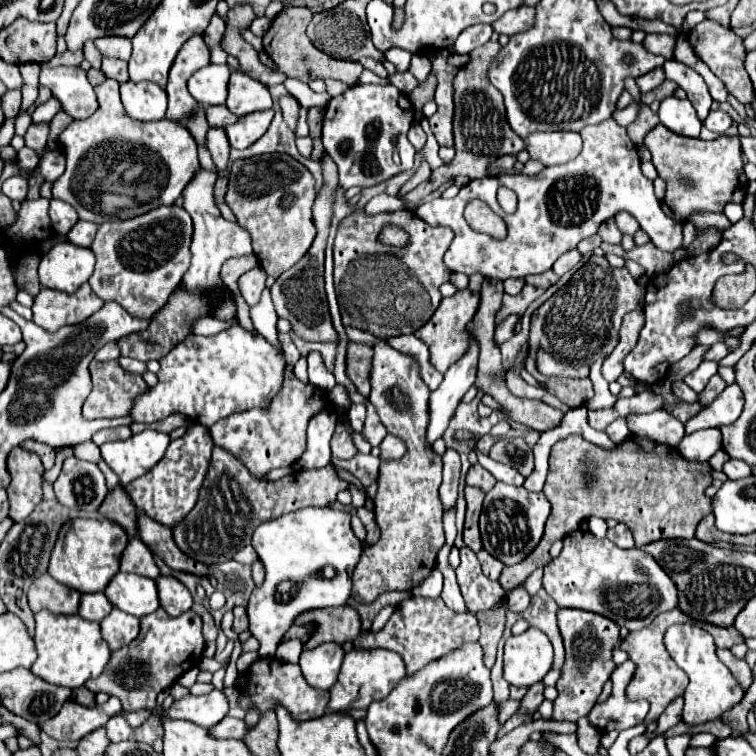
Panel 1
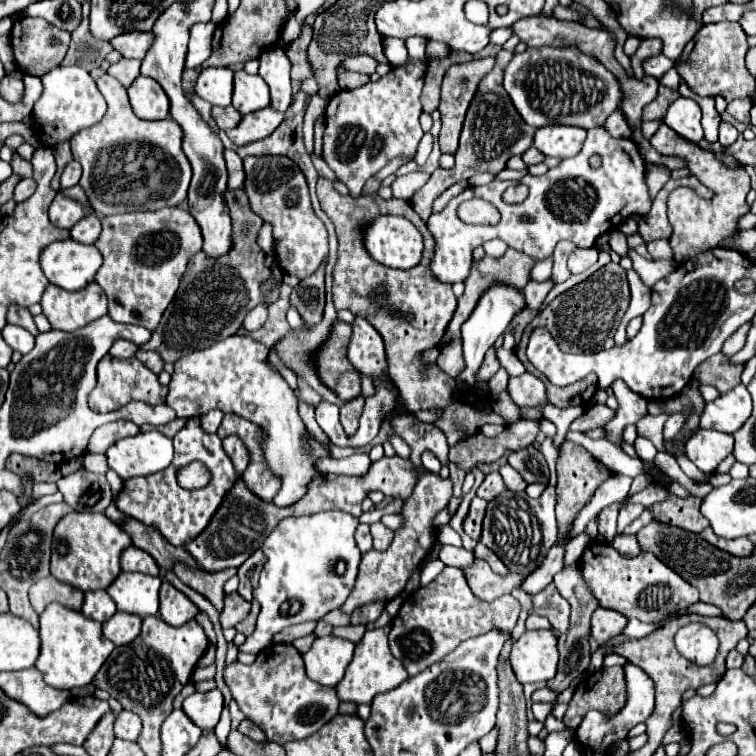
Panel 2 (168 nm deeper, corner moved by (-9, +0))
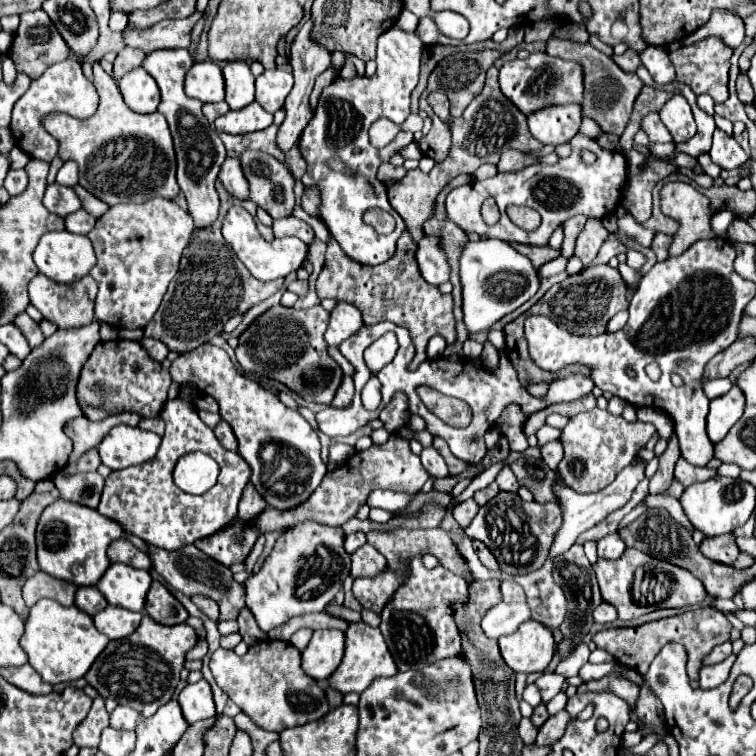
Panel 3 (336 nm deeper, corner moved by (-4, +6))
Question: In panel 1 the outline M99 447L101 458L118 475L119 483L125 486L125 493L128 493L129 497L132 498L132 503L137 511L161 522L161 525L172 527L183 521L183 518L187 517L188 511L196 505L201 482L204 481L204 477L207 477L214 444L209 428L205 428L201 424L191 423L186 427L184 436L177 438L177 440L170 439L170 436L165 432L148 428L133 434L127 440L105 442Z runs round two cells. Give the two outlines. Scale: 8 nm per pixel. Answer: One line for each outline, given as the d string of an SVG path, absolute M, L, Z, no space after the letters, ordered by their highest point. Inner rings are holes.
M191 423L186 427L184 436L177 440L171 439L159 464L143 477L129 482L125 487L125 493L132 498L132 503L137 511L147 514L157 522L161 522L161 525L168 527L183 521L183 518L187 517L188 511L196 505L201 482L204 481L204 477L207 477L213 447L209 428L205 428L201 424Z
M148 428L127 440L105 442L99 447L101 458L118 475L119 483L126 487L159 464L170 441L165 432Z

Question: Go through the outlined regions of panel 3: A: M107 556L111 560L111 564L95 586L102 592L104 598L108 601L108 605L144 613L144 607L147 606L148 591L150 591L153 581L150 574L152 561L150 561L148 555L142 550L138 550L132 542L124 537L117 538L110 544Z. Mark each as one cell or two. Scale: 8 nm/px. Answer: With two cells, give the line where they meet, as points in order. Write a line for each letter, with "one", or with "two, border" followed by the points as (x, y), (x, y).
A: two, border (111, 563), (119, 561), (149, 571)

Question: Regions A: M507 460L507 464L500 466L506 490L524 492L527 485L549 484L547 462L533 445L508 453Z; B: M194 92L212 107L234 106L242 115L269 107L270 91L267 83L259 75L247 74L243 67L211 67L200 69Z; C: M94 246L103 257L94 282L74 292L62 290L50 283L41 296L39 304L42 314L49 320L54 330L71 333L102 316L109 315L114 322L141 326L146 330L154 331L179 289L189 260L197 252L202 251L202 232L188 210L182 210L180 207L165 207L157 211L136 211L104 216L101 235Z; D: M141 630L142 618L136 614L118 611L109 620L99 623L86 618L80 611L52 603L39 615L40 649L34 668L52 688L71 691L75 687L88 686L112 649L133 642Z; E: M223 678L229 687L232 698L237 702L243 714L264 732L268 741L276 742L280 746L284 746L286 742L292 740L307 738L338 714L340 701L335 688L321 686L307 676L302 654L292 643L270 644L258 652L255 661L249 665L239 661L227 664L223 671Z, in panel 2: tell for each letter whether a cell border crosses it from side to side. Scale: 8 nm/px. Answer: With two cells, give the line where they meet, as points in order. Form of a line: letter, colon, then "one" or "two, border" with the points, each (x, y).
A: two, border (507, 463), (518, 473), (527, 484)
B: two, border (233, 68), (232, 86), (232, 104)
C: two, border (94, 282), (105, 294), (108, 314)
D: two, border (102, 623), (101, 631), (103, 635), (116, 646)
E: one

